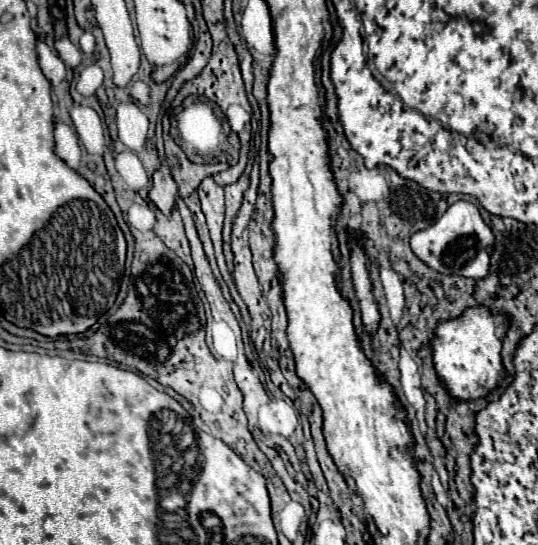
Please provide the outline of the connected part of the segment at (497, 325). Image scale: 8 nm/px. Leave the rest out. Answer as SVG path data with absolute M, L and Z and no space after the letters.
M485 306L469 308L461 318L437 324L437 336L431 344L433 362L449 396L475 400L479 396L485 396L503 380L501 338L505 336L505 330L505 316L491 316Z

